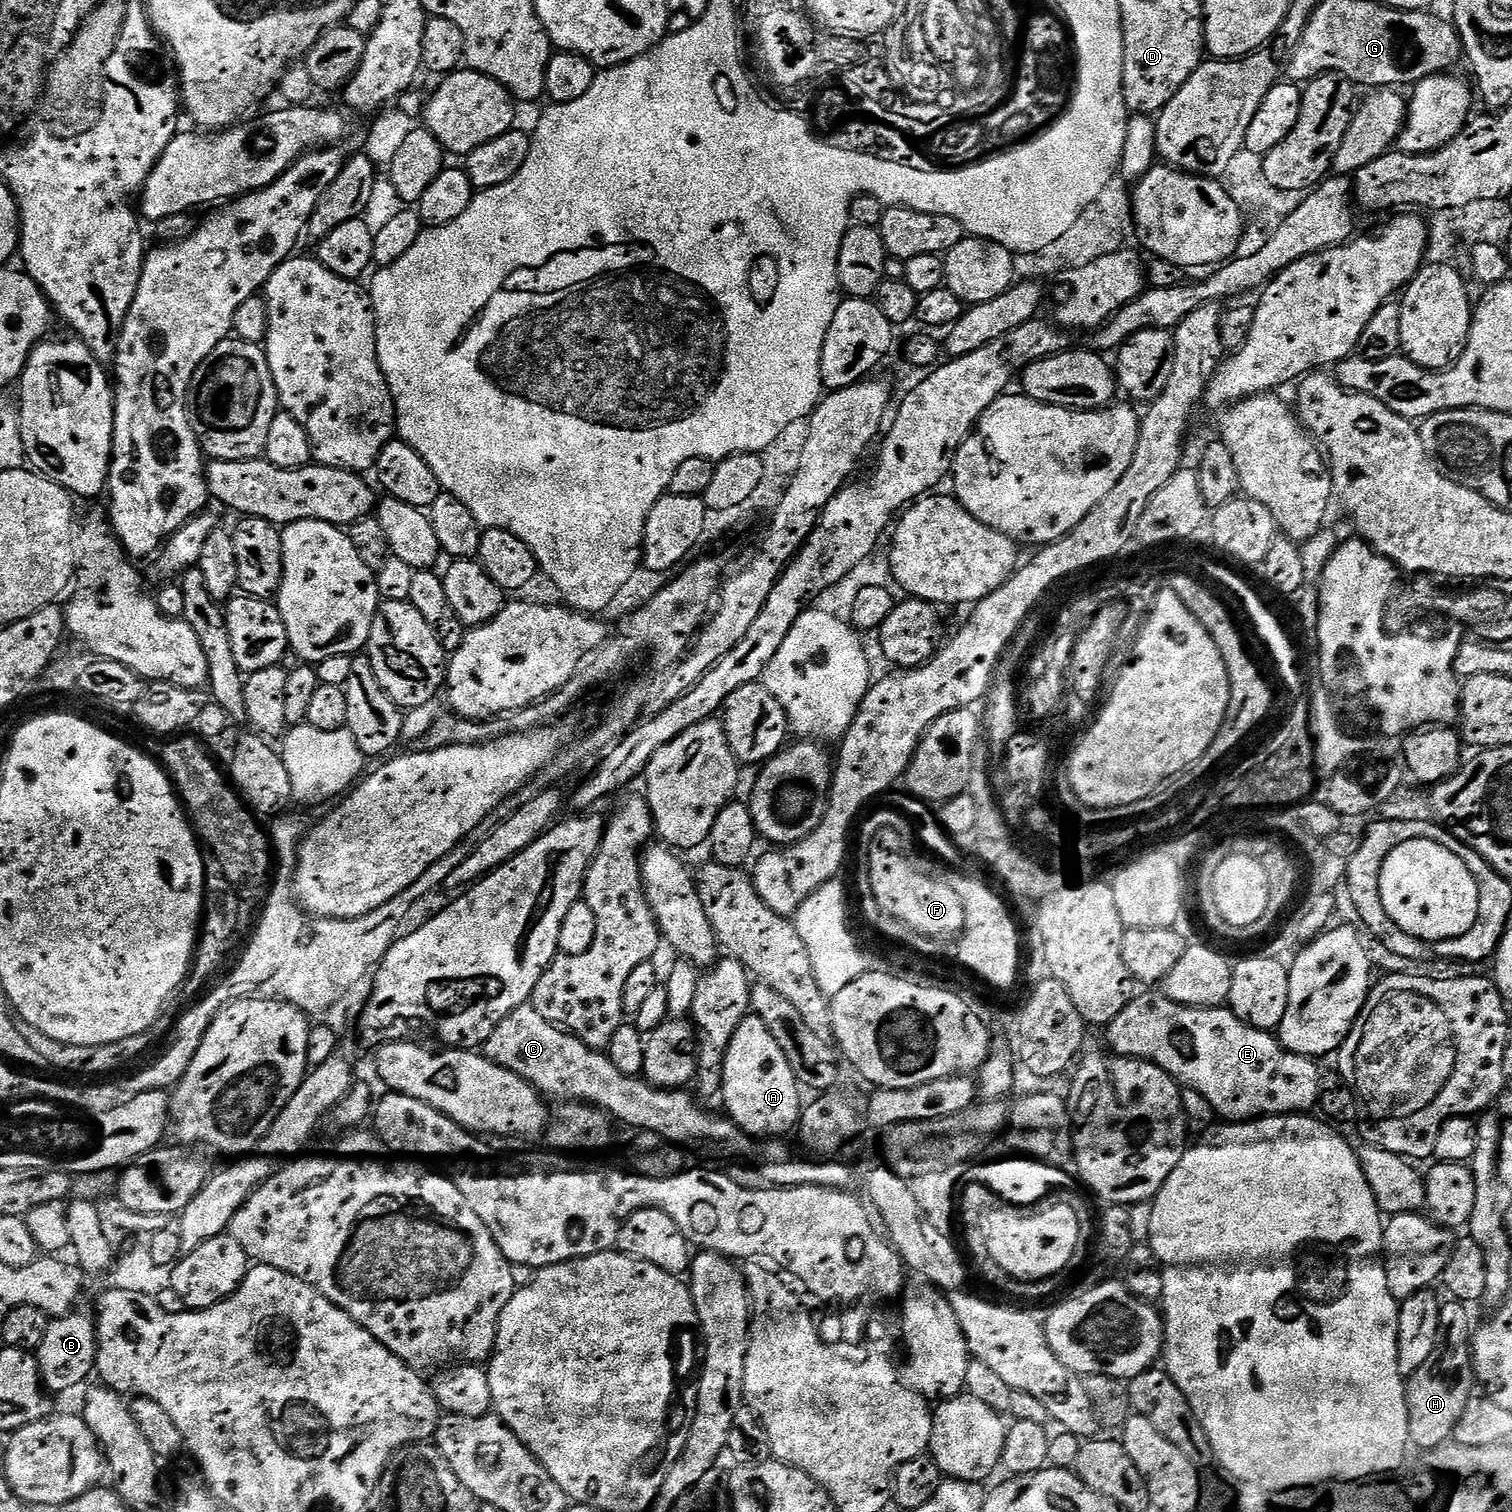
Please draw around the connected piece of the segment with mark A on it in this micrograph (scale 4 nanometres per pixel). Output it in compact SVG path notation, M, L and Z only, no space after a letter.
M749 1014L738 1026L738 1030L734 1030L734 1038L730 1038L730 1046L726 1050L722 1085L725 1108L723 1111L741 1130L753 1138L780 1138L783 1137L783 1132L788 1132L791 1128L793 1131L800 1123L802 1111L800 1092L802 1093L802 1085L796 1079L790 1062L786 1062L786 1054L782 1054L782 1046L774 1042L774 1034L770 1034L762 1018Z

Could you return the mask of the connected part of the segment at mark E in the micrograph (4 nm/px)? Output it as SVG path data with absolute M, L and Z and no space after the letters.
M1163 994L1137 995L1128 1003L1126 1010L1118 1014L1118 1018L1114 1018L1106 1025L1106 1032L1108 1032L1108 1044L1112 1047L1109 1049L1115 1055L1131 1056L1158 1065L1184 1088L1196 1088L1206 1098L1206 1102L1210 1102L1217 1117L1225 1121L1243 1122L1261 1116L1308 1114L1319 1105L1322 1091L1320 1068L1316 1065L1319 1063L1311 1056L1299 1056L1287 1052L1271 1031L1242 1022L1227 1006L1191 1008L1174 1002Z

